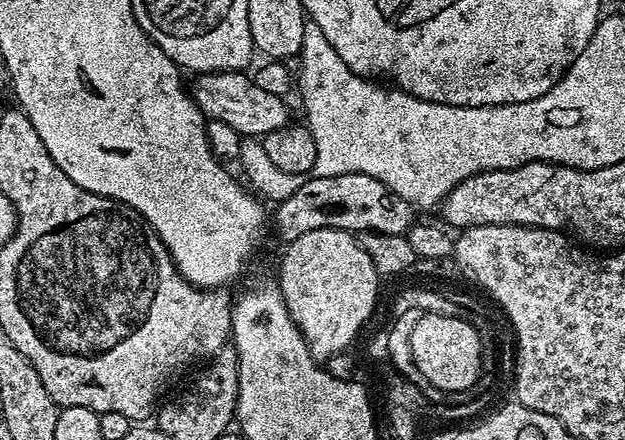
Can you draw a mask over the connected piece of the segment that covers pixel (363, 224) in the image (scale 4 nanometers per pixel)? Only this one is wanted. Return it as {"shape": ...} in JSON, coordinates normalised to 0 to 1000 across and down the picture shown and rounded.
{"shape":[[[550,393],[538,402],[502,398],[478,414],[470,443],[443,464],[435,507],[445,514],[450,550],[459,555],[499,520],[530,516],[539,525],[578,530],[600,525],[622,534],[648,534],[666,505],[664,473],[646,448],[627,439],[621,420],[582,393]]]}

